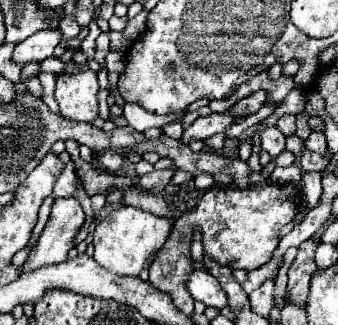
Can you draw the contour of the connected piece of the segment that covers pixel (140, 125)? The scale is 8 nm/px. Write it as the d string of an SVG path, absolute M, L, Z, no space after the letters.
M125 103L125 105L123 105L123 117L125 117L127 123L129 123L133 129L137 129L137 131L145 131L145 129L149 129L149 127L163 127L163 125L169 123L169 121L179 121L181 115L183 115L183 111L161 117L161 115L153 115L153 113L149 113L149 111L141 109L139 105L133 105L133 103Z

